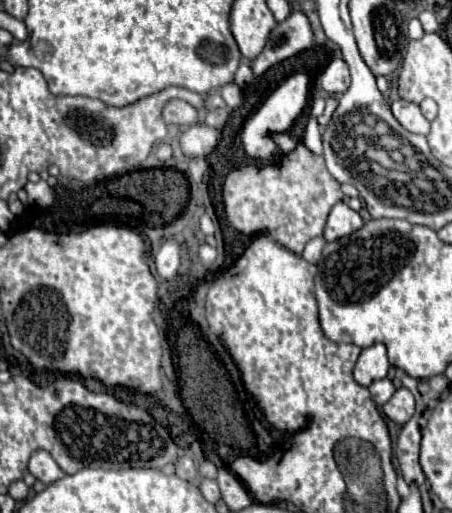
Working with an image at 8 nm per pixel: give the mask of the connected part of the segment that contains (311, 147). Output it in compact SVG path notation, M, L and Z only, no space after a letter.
M310 117L302 141L304 141L304 145L306 145L308 151L312 151L316 155L322 153L322 147L320 147L320 127L318 127L318 121L314 117Z

